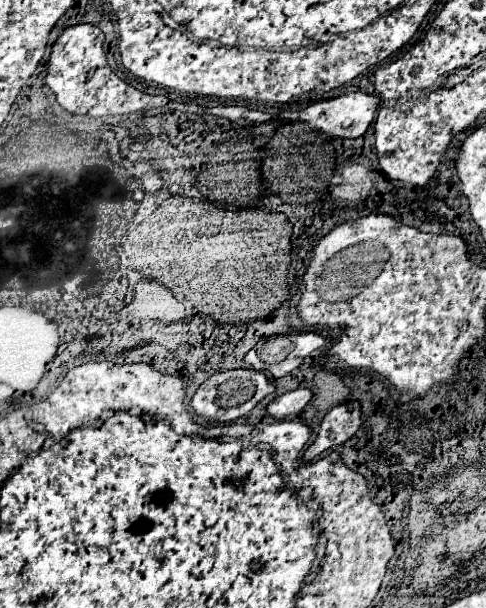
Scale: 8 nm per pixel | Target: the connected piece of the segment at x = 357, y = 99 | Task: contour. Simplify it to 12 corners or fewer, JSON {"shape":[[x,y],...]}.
{"shape":[[348,92],[300,110],[298,120],[332,137],[360,138],[380,98]]}

